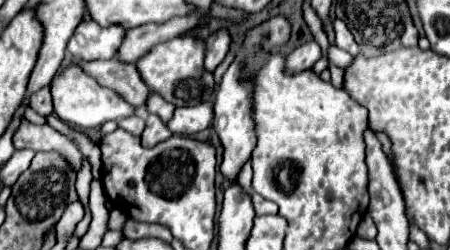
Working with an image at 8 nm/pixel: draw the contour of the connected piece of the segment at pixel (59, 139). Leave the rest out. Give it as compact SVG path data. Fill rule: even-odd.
M24 122L24 126L20 126L20 130L16 132L16 150L56 150L60 152L76 170L80 168L82 162L82 152L78 150L78 146L64 134L56 132L54 128L50 128L48 124L32 124L32 122Z

